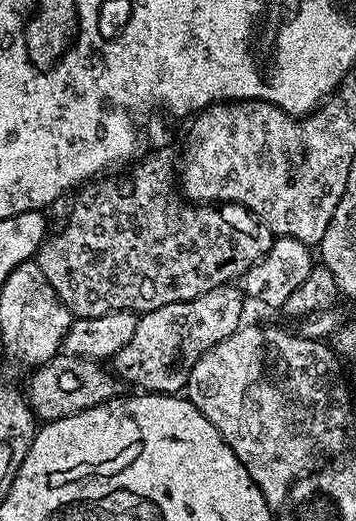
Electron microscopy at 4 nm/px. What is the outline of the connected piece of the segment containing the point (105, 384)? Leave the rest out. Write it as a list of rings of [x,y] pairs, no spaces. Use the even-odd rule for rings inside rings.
[[[57,355],[46,364],[35,366],[31,370],[32,378],[28,381],[28,389],[26,388],[26,400],[32,408],[32,416],[44,423],[66,419],[123,394],[125,382],[109,370],[108,374],[100,365],[103,364],[99,360],[90,357]]]

